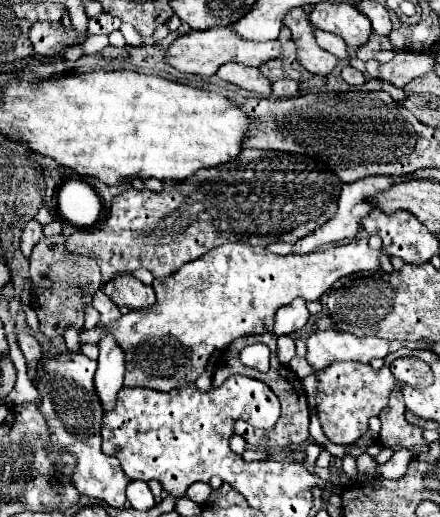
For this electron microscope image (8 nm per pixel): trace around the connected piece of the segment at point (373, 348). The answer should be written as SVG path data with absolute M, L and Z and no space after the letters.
M318 330L306 340L306 360L314 370L324 370L338 360L354 360L368 364L372 358L386 358L390 354L390 342L378 336L358 338L342 330Z

